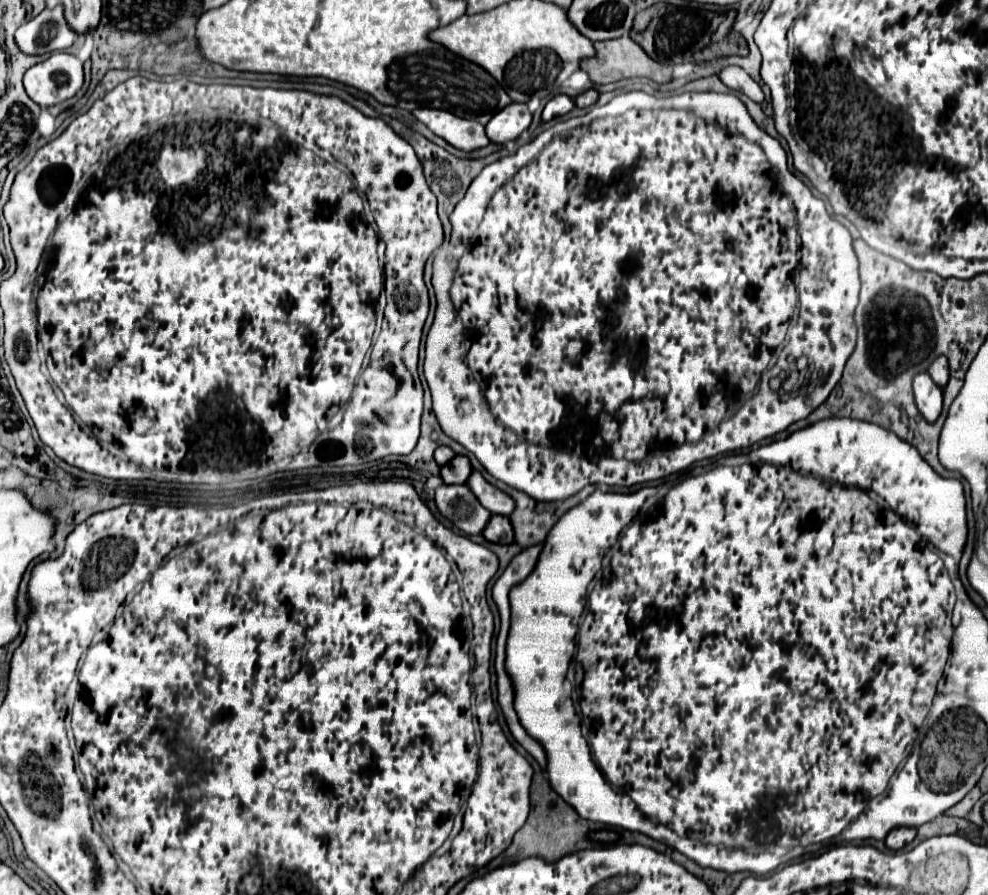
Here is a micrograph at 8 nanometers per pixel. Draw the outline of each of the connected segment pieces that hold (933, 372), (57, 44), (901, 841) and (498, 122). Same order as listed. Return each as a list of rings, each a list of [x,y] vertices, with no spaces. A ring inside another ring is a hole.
[[[937,356],[931,362],[931,366],[929,366],[927,372],[933,378],[933,382],[943,388],[947,384],[947,380],[949,380],[949,364],[947,364],[947,358],[945,356]]]
[[[61,4],[45,8],[39,16],[23,24],[15,32],[15,42],[25,54],[47,54],[69,48],[77,38],[77,32],[65,24],[65,8]]]
[[[899,826],[899,828],[893,828],[887,838],[885,838],[885,844],[891,848],[891,850],[901,850],[903,846],[907,846],[913,838],[915,838],[917,830],[913,826]]]
[[[511,102],[509,106],[505,106],[501,112],[497,112],[489,120],[485,130],[487,130],[487,136],[491,138],[491,142],[505,144],[509,140],[515,140],[523,130],[527,130],[531,120],[533,120],[533,116],[531,116],[527,104]]]

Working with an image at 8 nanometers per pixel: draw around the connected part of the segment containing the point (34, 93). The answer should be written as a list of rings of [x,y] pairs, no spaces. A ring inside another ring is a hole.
[[[55,52],[31,66],[23,78],[25,90],[41,108],[49,108],[77,94],[83,86],[83,64],[77,56]]]

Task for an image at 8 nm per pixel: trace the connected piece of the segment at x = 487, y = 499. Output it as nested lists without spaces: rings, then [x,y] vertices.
[[[473,470],[473,474],[467,480],[471,492],[477,496],[477,500],[493,514],[501,514],[501,516],[511,516],[513,514],[513,498],[505,492],[501,492],[499,488],[495,488],[493,484],[489,484],[481,472]]]

